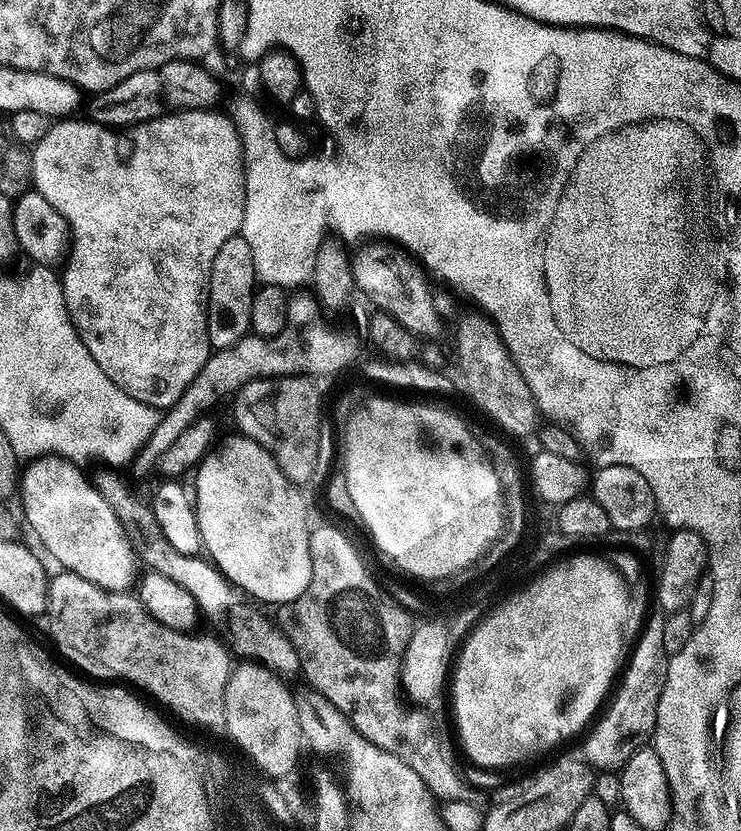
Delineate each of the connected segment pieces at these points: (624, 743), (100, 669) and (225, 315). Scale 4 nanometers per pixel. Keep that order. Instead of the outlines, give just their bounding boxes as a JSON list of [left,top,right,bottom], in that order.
[[583,680,664,772],[48,570,234,725],[208,234,258,349]]

